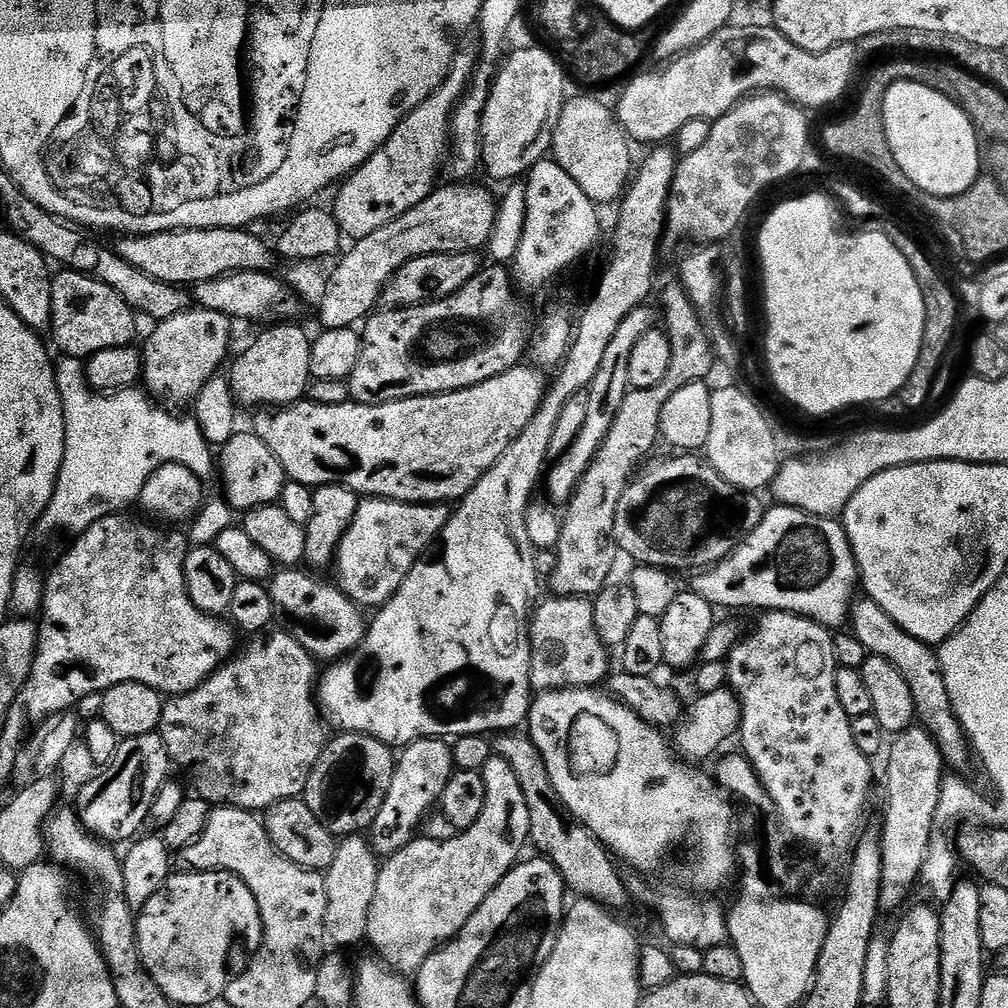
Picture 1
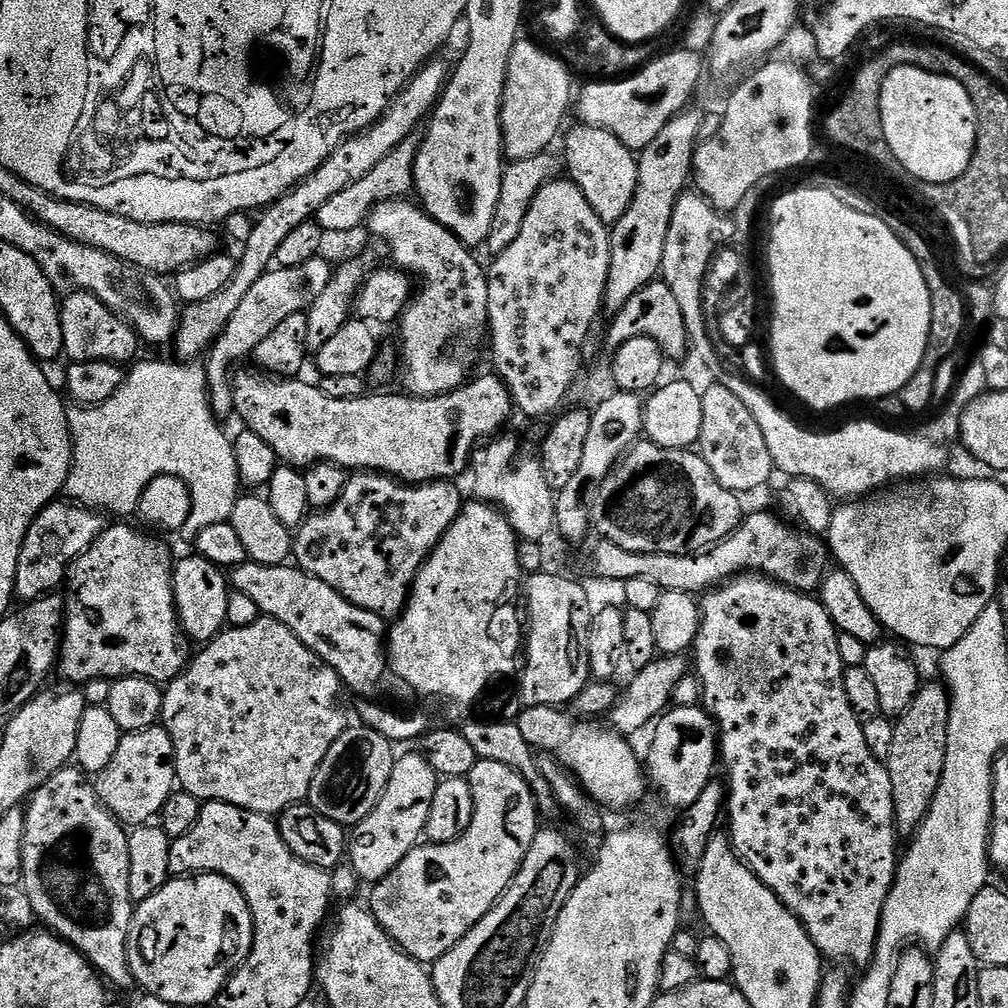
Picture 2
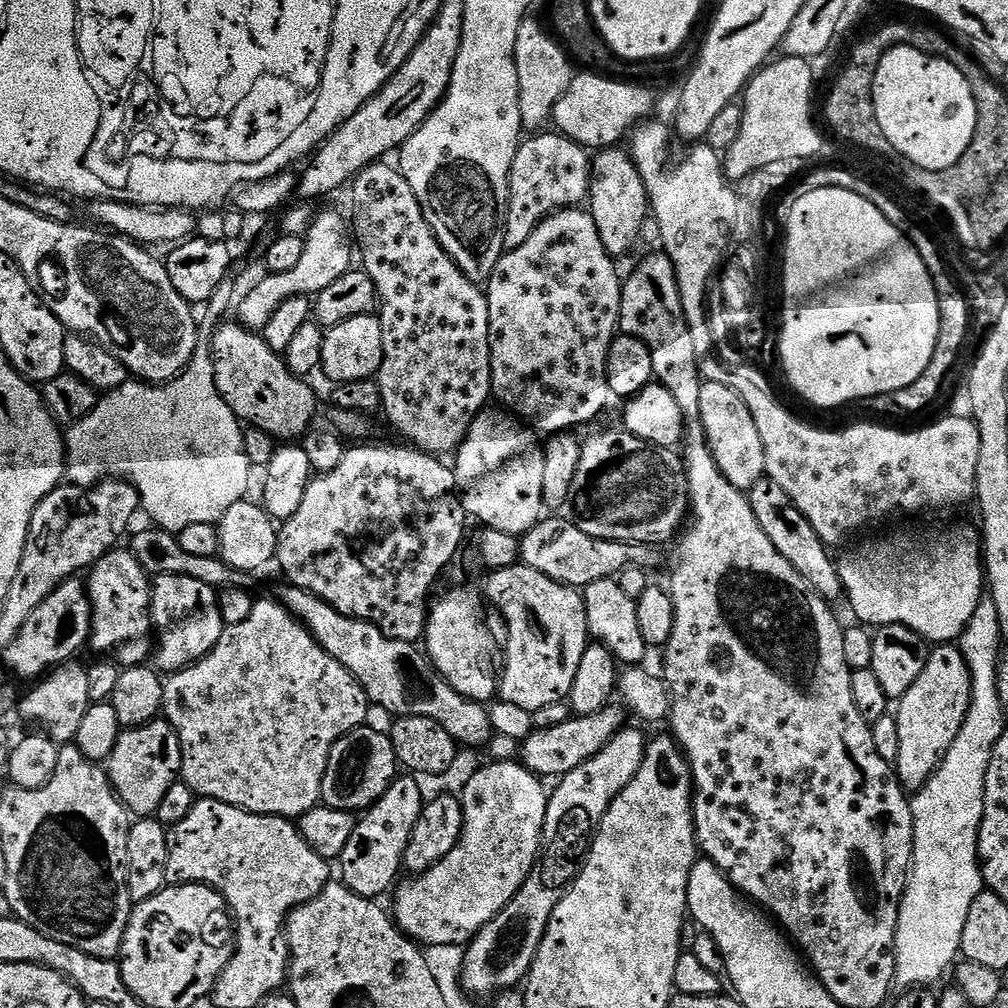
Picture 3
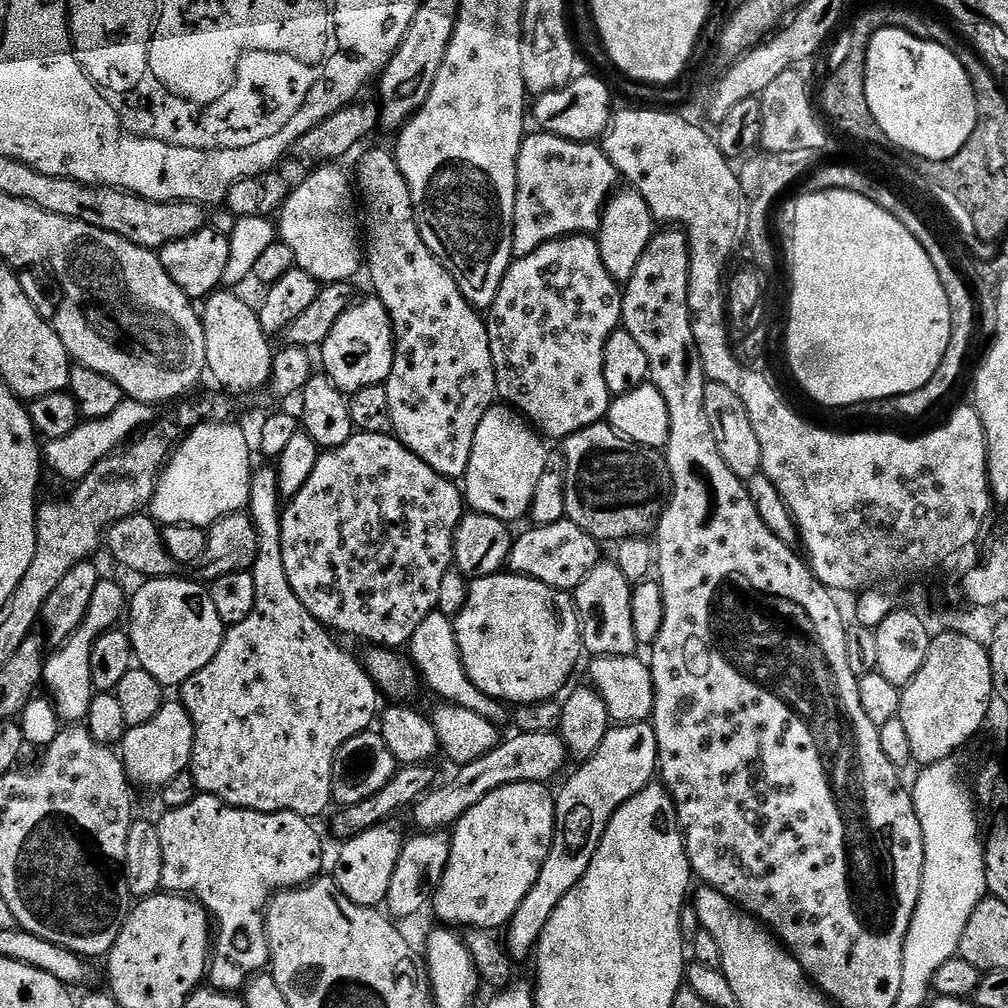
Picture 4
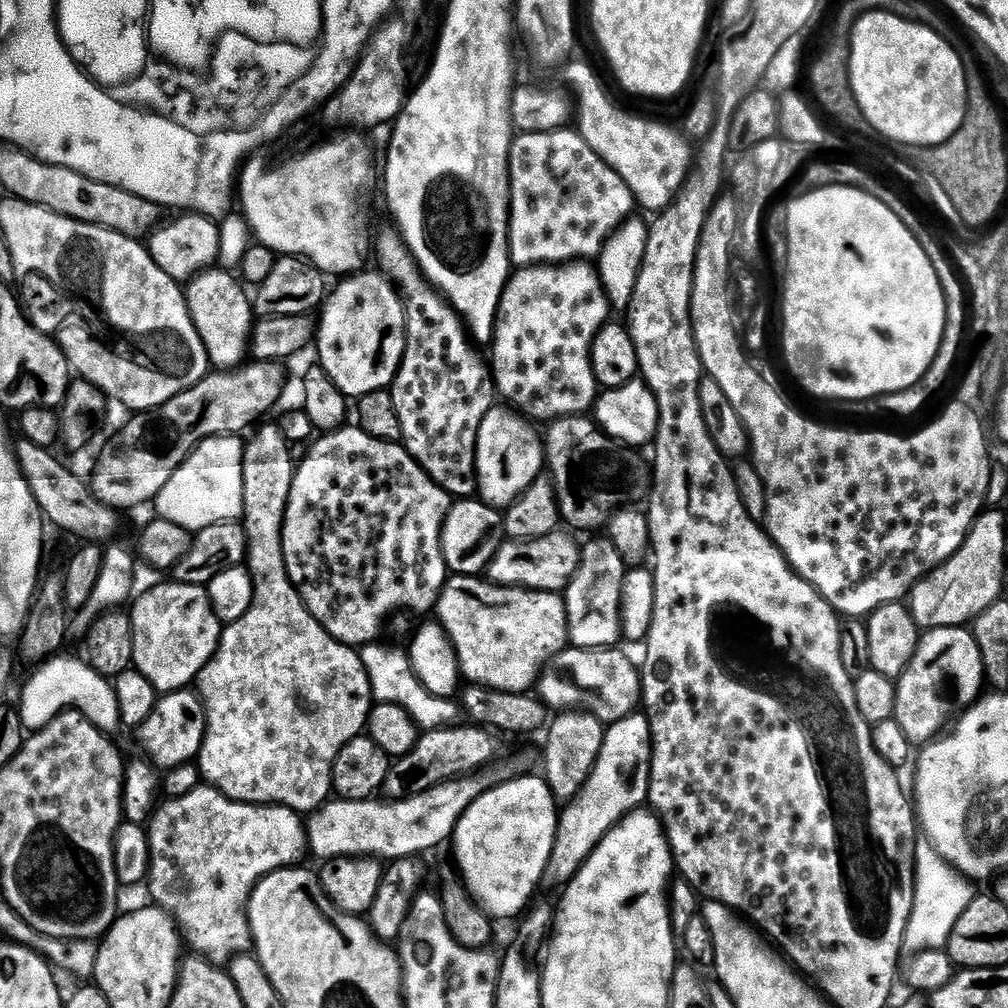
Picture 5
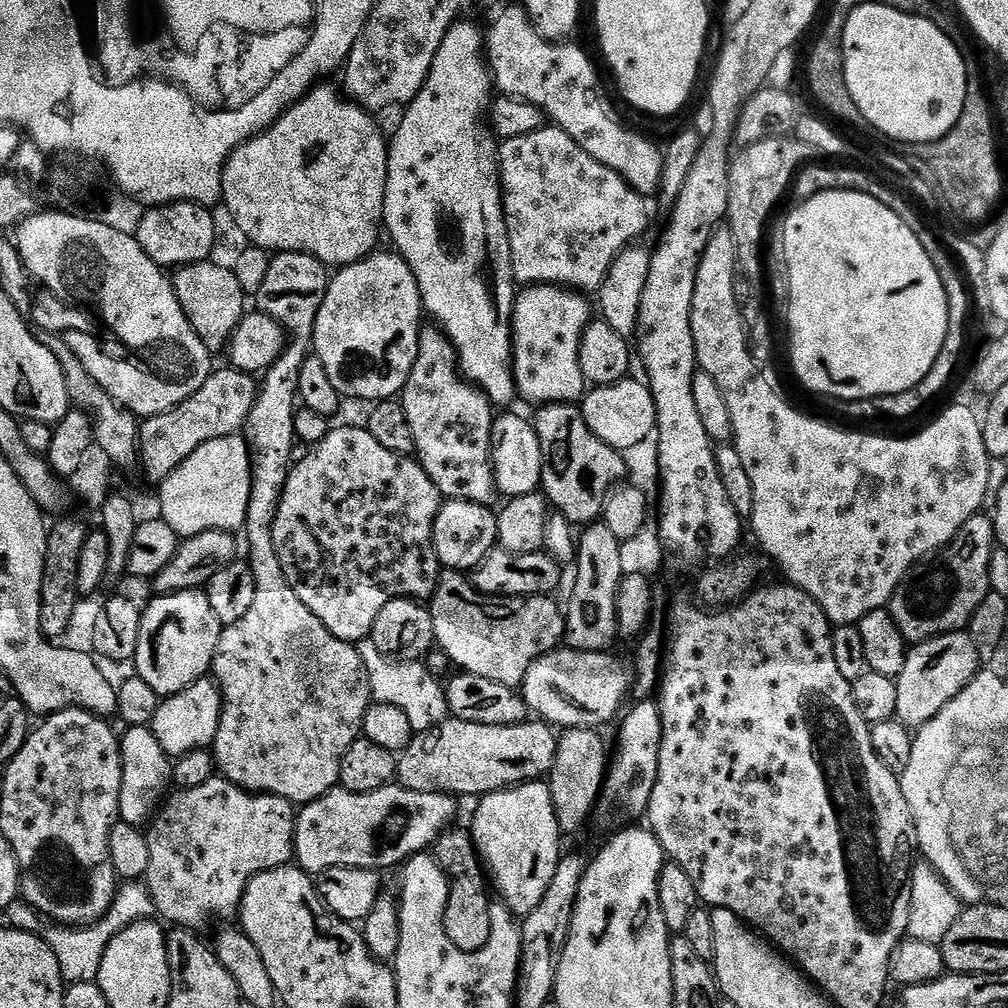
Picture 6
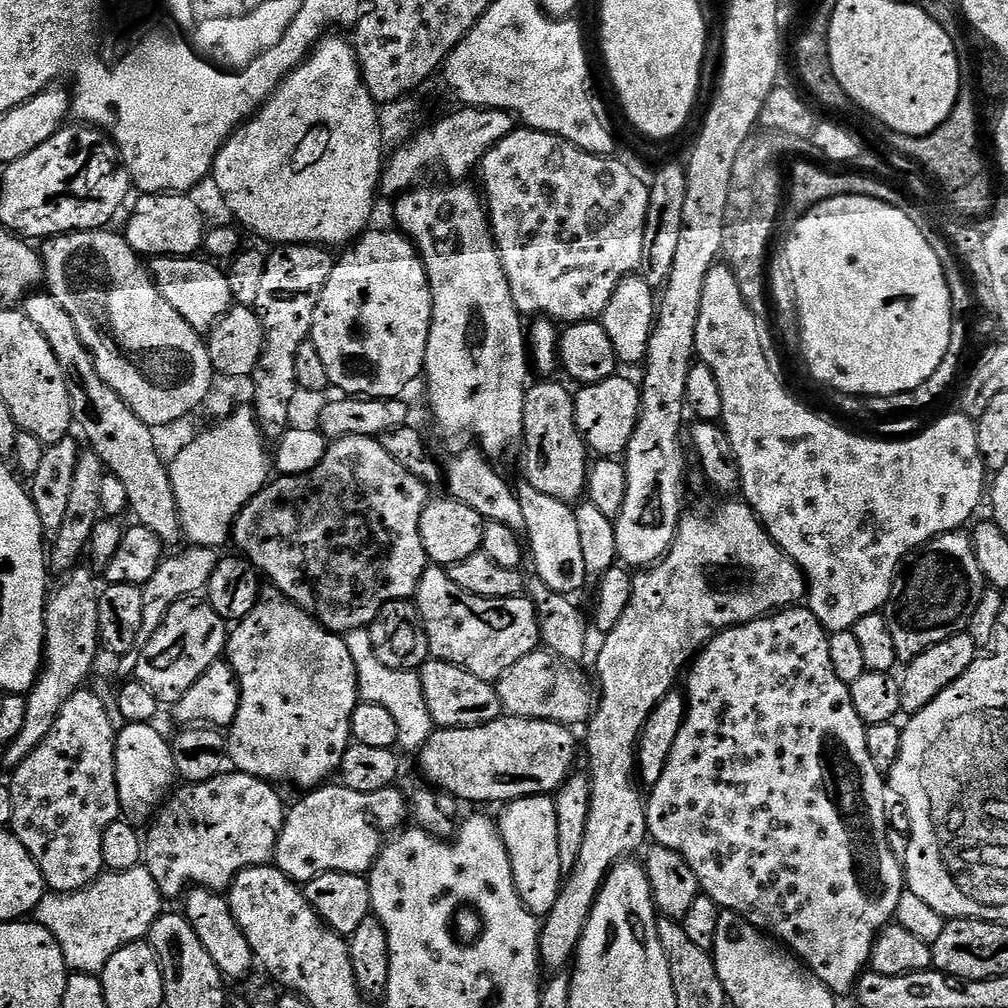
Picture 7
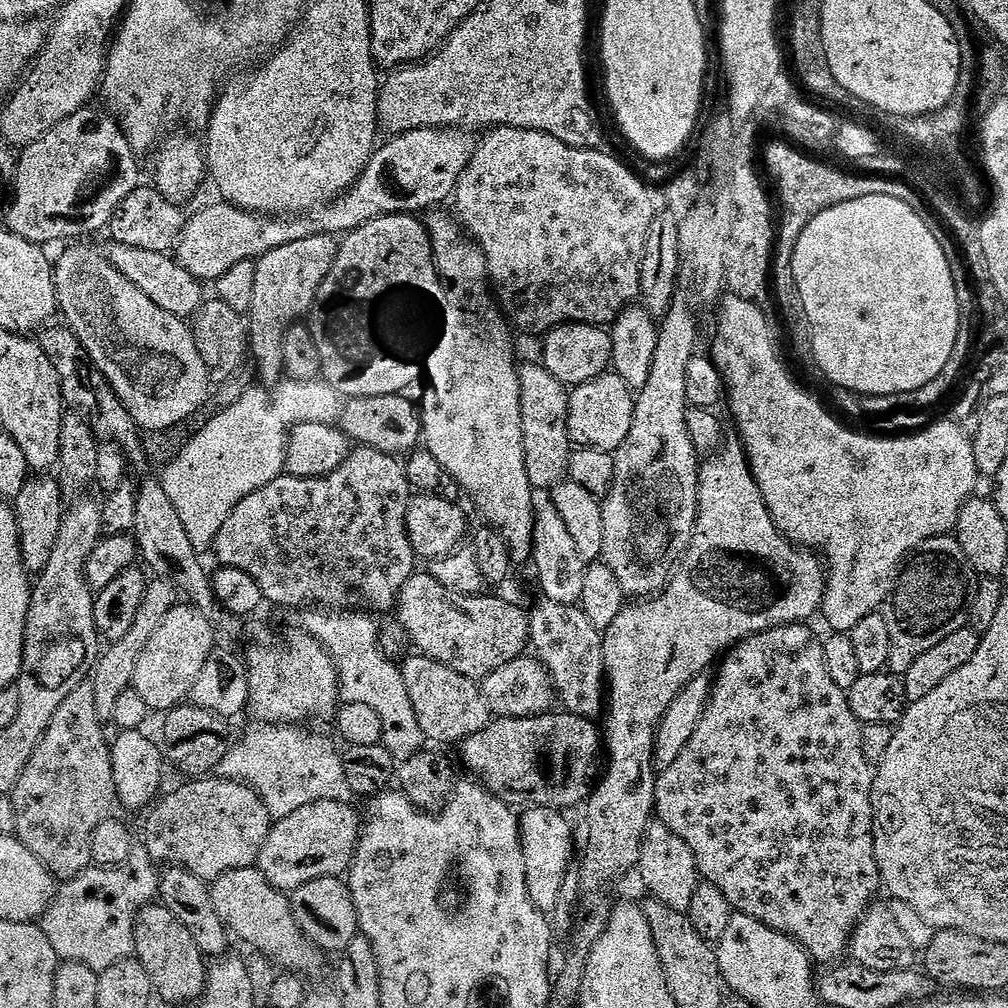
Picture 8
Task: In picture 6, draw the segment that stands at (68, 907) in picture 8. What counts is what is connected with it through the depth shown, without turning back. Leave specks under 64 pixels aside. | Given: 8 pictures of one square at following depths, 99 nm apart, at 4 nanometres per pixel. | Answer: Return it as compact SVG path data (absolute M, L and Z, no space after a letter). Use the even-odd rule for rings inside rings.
M124 882L117 887L112 905L96 924L57 926L52 922L44 922L40 928L40 923L42 923L40 912L25 904L20 898L9 906L6 919L11 927L35 936L40 935L44 939L46 946L50 946L54 950L60 963L60 972L68 984L91 984L99 981L102 958L106 954L106 946L110 946L113 938L122 930L126 930L126 926L139 920L147 920L155 912L156 907L152 901L152 895L148 892L147 883Z

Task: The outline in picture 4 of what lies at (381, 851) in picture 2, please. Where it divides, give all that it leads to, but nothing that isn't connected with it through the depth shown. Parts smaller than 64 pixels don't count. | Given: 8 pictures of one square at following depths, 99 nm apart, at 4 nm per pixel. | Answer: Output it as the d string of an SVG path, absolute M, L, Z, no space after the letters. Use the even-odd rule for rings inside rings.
M391 823L376 824L370 830L347 837L336 856L336 869L330 872L331 879L336 881L336 891L350 902L363 908L379 909L388 899L390 878L394 878L402 835Z

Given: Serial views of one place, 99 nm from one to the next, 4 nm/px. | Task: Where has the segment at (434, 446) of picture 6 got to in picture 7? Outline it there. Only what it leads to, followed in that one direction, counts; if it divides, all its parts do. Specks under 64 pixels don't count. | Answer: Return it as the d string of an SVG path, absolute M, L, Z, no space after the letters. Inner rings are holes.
M471 446L465 452L460 452L452 461L443 465L443 487L448 487L447 495L470 506L481 515L485 522L502 522L502 526L510 526L517 534L524 534L527 530L526 515L519 505L517 489L500 477L493 461L485 456L479 447Z

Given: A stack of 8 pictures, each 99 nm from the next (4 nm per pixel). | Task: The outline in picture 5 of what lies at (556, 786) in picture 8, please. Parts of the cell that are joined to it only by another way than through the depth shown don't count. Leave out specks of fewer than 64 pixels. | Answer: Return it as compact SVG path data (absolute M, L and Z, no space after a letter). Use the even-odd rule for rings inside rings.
M468 726L472 728L446 727L439 728L435 732L424 732L420 737L419 743L416 744L415 751L410 755L397 759L395 763L389 767L388 777L384 783L382 792L389 801L400 801L409 799L411 796L420 795L430 790L432 787L438 786L446 780L453 780L456 777L465 777L469 773L483 769L485 765L493 759L492 756L492 740L487 731L480 726Z

